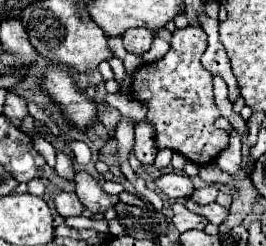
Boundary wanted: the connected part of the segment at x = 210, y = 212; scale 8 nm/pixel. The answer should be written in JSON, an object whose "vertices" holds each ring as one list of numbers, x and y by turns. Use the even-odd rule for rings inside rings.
{"vertices":[[188,200,186,208,192,210,192,212,196,212,196,214,200,214,200,216,204,216,204,218,208,218,216,226,220,226,226,220,226,216,228,216,228,210,224,206,220,206,220,204,216,204,216,202,208,204,208,206,198,206,198,204,194,204,194,202]]}

